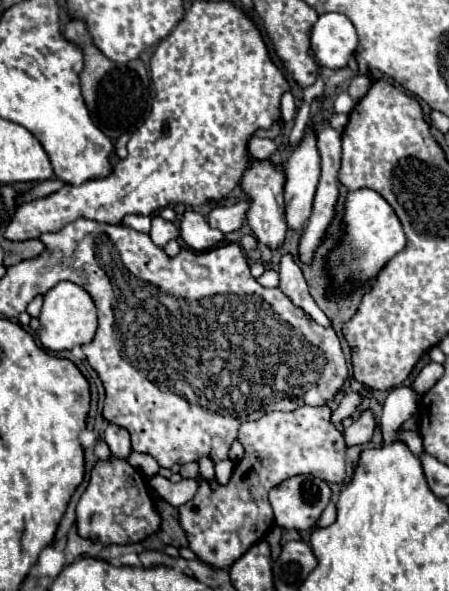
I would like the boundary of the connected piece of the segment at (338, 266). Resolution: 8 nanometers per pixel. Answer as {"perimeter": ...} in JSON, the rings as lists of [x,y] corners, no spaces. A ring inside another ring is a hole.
{"perimeter":[[[370,188],[354,190],[346,198],[346,238],[338,250],[330,254],[328,272],[334,276],[334,284],[340,292],[354,286],[362,286],[368,278],[374,278],[384,264],[406,246],[406,236],[394,208]]]}

